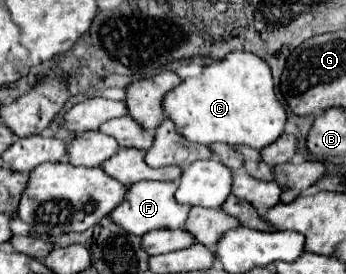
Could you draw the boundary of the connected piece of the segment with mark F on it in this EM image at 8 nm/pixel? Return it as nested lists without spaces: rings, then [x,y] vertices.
[[[140,181],[134,183],[132,187],[128,187],[128,193],[124,197],[124,201],[112,211],[112,221],[118,223],[122,229],[126,229],[128,233],[134,235],[144,235],[152,229],[180,229],[184,227],[186,219],[188,219],[188,211],[192,207],[176,203],[176,183],[170,181]]]

